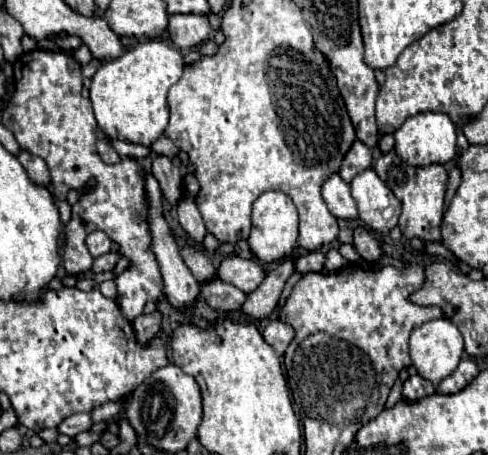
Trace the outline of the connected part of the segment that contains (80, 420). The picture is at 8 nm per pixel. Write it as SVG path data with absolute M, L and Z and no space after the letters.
M79 413L79 415L71 415L67 419L63 419L63 423L59 423L57 431L65 433L69 437L75 437L81 431L87 431L91 427L91 415L89 413Z

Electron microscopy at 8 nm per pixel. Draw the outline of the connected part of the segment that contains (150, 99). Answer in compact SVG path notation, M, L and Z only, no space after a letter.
M155 39L137 43L117 59L103 61L91 79L91 103L105 137L139 145L157 141L169 123L167 91L181 79L183 67L179 49Z

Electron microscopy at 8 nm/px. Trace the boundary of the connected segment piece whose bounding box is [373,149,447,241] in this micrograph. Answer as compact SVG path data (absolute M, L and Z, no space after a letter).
M391 149L387 153L381 153L375 159L373 169L403 205L403 213L399 217L401 233L407 239L419 237L423 241L439 241L441 239L441 219L443 219L443 197L445 197L445 187L447 187L447 171L443 169L443 165L431 165L431 169L413 167L405 163L395 153L395 149Z

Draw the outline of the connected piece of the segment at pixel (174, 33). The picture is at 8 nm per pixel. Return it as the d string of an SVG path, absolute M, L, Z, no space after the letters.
M169 15L167 31L179 49L193 49L207 41L211 25L205 15Z

